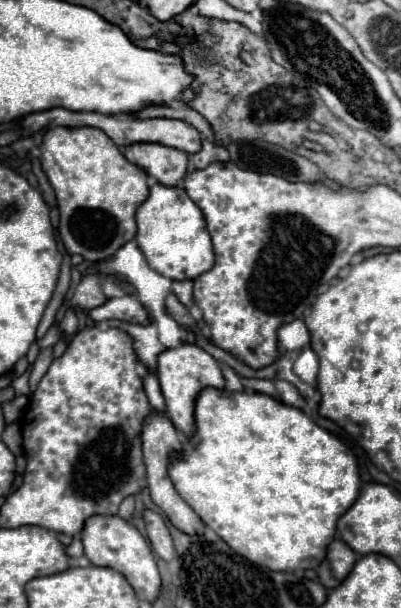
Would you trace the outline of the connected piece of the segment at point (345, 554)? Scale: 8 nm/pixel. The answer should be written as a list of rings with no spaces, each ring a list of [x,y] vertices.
[[[338,538],[332,540],[332,544],[328,546],[328,552],[326,552],[326,560],[328,560],[330,570],[332,570],[336,580],[344,580],[348,576],[348,572],[354,566],[356,558],[358,556],[354,554],[354,550],[346,542],[342,542]]]

